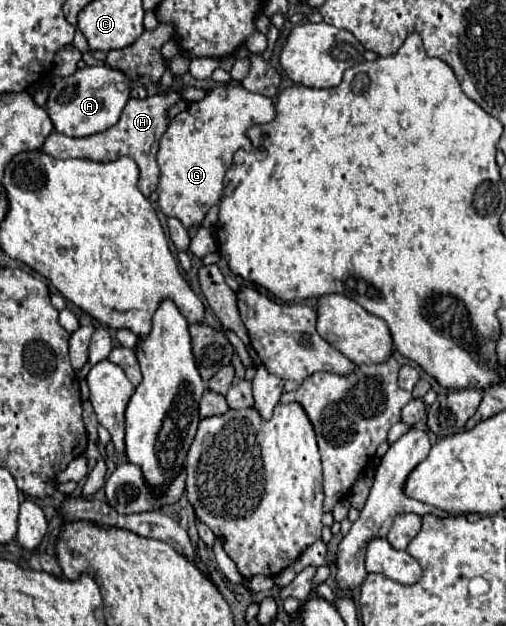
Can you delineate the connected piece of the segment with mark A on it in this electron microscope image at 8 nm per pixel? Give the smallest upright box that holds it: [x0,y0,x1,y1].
[46,65,130,137]

